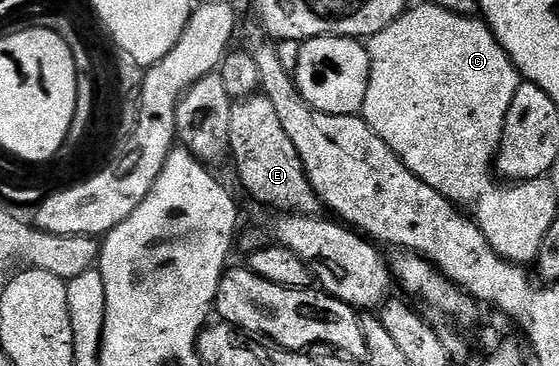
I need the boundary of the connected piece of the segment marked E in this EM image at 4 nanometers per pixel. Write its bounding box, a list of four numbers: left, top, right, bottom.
[229,93,321,217]

